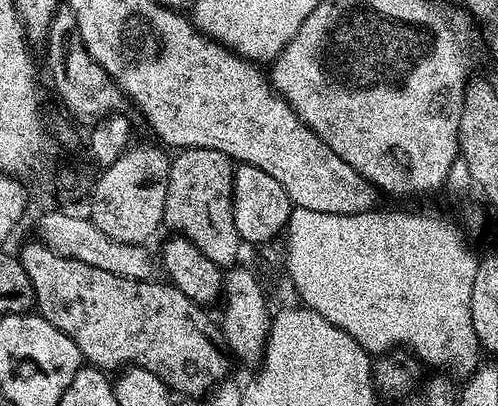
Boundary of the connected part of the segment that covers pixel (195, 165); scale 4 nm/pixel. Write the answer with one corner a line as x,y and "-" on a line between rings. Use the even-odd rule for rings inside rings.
181,149
171,158
169,185
166,187
163,228
185,237
210,263
221,267
237,264
242,242
234,227
232,174
234,162
222,151

